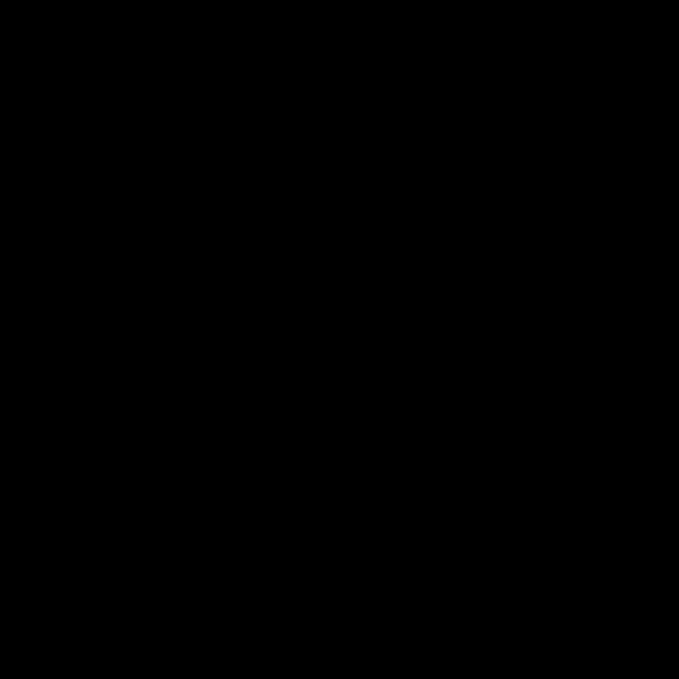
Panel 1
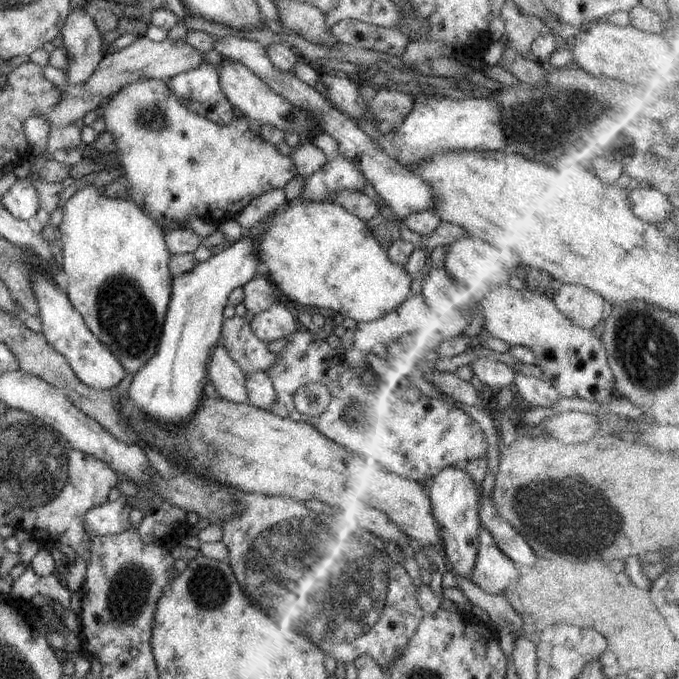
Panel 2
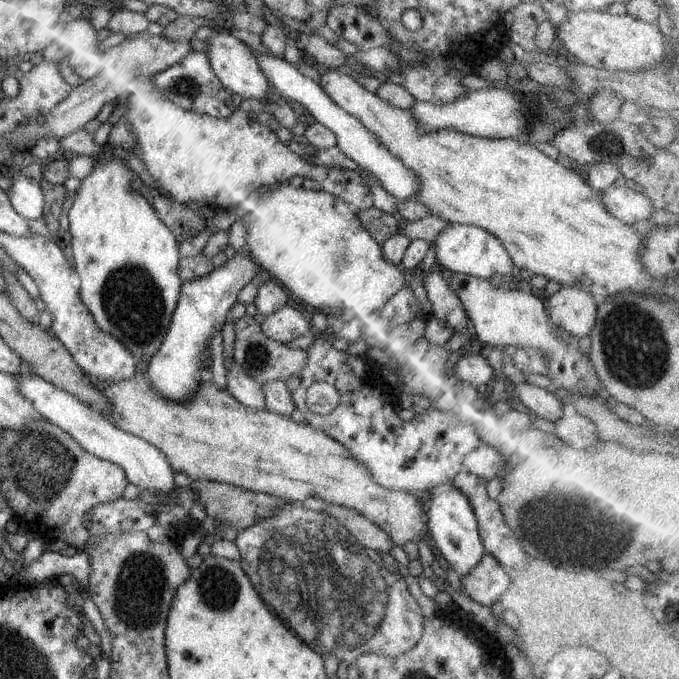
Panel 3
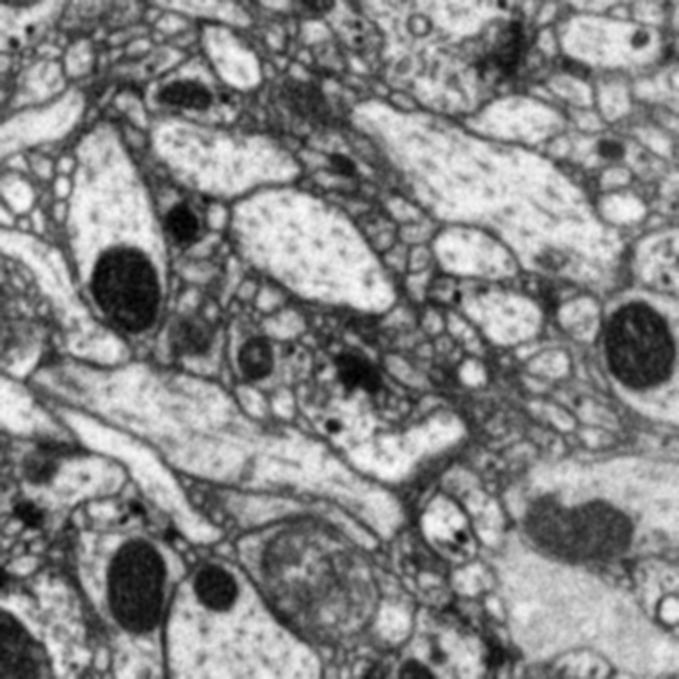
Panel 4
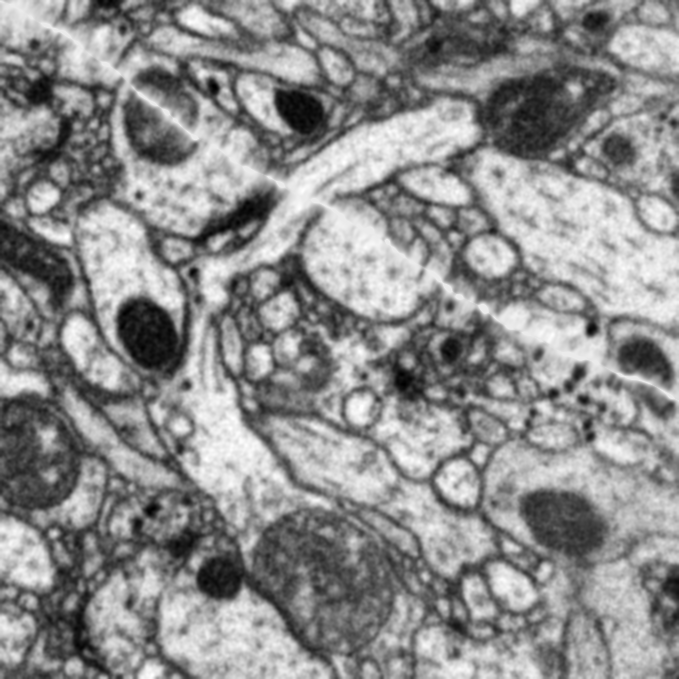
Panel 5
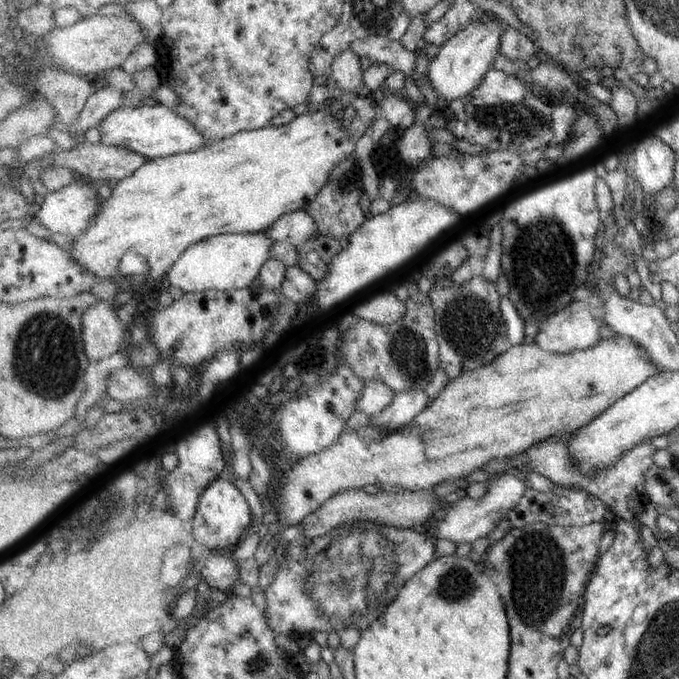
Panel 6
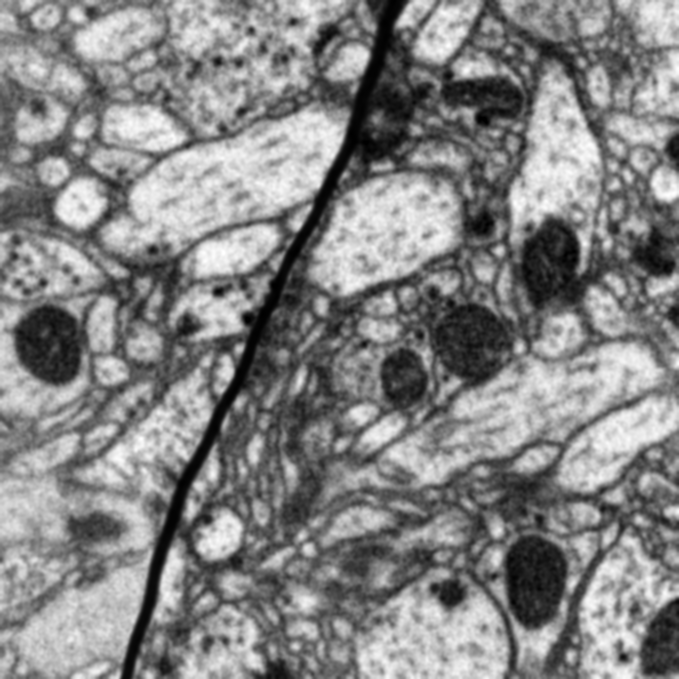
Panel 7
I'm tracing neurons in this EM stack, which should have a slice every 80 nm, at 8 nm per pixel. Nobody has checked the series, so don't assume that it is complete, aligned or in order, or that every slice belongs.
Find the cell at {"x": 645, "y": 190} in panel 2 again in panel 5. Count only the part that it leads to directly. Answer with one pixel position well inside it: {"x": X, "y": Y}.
{"x": 657, "y": 216}

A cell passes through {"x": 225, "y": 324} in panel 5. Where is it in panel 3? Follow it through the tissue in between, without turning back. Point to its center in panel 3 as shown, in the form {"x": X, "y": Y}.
{"x": 248, "y": 393}

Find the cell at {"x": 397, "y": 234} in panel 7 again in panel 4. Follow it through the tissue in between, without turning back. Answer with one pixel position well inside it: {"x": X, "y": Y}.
{"x": 311, "y": 248}

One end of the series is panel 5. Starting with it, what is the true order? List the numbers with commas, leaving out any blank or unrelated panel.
5, 2, 3, 4, 6, 7

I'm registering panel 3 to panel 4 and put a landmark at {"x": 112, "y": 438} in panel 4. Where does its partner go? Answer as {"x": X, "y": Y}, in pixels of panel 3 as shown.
{"x": 117, "y": 442}

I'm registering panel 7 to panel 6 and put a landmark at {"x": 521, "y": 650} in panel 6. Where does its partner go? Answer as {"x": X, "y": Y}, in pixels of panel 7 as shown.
{"x": 520, "y": 654}

